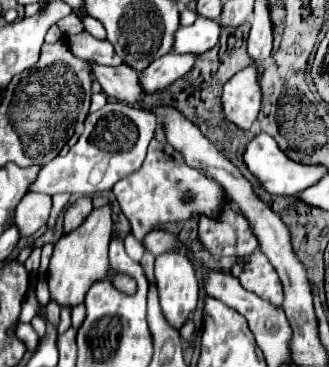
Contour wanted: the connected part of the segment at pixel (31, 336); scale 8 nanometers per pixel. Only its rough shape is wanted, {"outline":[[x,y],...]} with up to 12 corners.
{"outline":[[31,323],[17,327],[17,337],[29,351],[39,343],[39,335]]}

